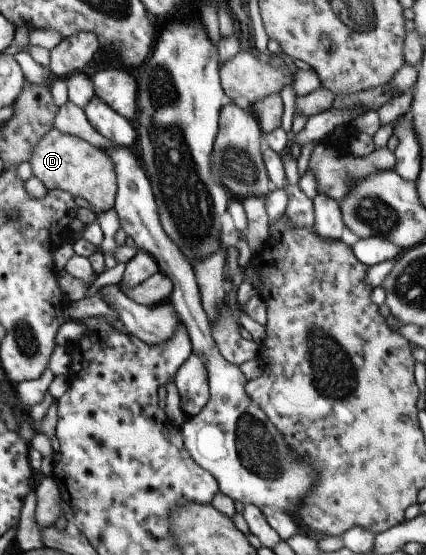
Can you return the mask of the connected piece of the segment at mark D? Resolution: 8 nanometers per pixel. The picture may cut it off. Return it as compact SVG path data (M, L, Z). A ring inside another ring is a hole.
M53 128L42 135L42 139L34 143L34 147L30 147L28 155L32 177L36 177L47 191L61 190L72 197L81 197L90 204L95 217L113 207L116 192L114 167L102 149Z

